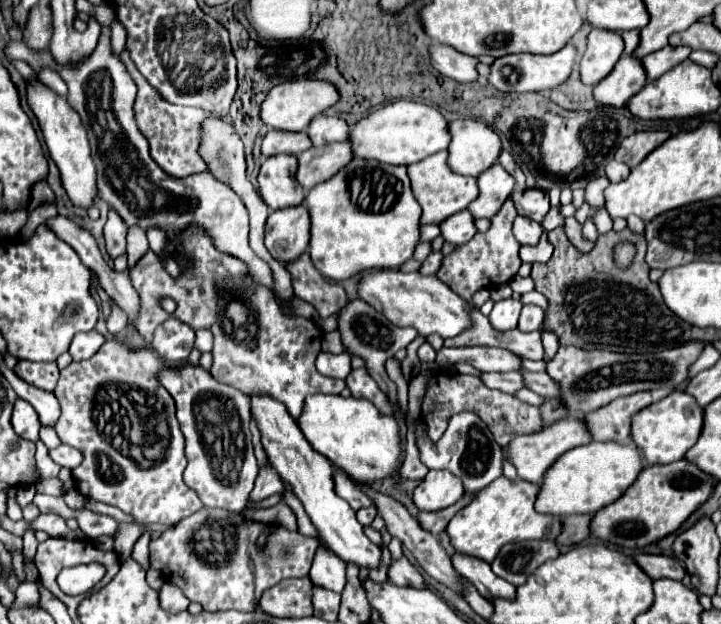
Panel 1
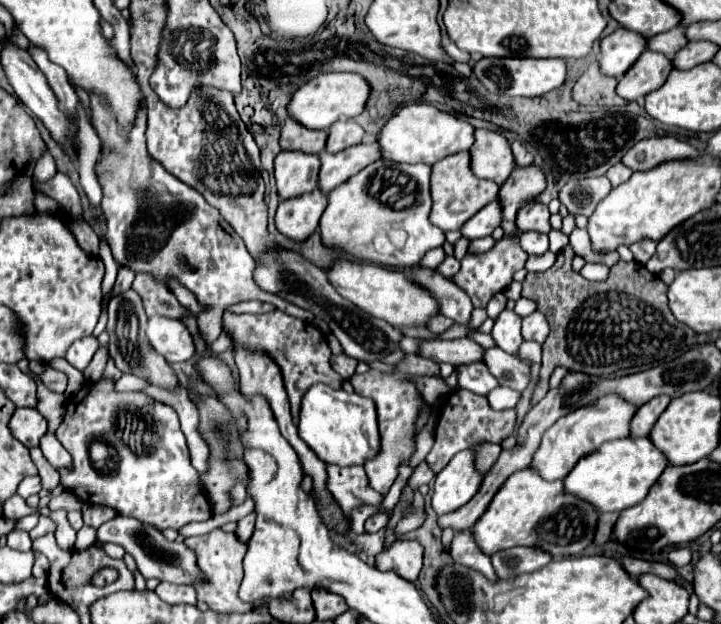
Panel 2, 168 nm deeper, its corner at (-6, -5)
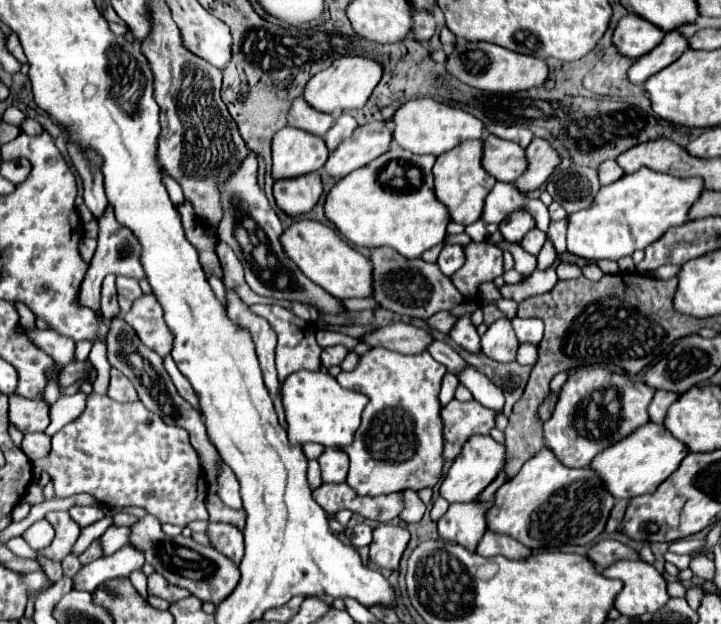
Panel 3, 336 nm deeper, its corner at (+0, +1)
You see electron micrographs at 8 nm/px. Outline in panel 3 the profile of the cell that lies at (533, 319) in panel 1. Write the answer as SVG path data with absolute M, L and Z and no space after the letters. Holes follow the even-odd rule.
M512 318L512 328L516 332L516 338L520 344L530 342L530 344L538 344L542 340L542 332L544 332L544 324L538 318Z

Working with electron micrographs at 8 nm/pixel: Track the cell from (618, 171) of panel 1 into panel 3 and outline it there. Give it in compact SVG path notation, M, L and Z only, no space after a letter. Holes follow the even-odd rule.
M606 160L600 168L598 168L598 174L600 174L600 184L606 186L606 184L612 184L616 180L620 180L624 176L624 170L616 164L616 160Z

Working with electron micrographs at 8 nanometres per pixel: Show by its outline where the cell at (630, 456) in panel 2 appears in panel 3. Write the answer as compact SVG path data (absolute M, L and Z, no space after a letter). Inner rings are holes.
M648 422L628 438L616 442L614 446L598 454L592 460L590 468L600 474L602 482L606 484L606 488L612 492L614 498L634 498L656 490L658 484L664 482L664 478L668 478L676 470L676 466L680 466L684 456L688 456L688 448L684 446L684 442L672 438L666 426Z

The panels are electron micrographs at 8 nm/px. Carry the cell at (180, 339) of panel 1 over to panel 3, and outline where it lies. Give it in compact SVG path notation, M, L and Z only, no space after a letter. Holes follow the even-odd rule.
M142 294L140 298L136 298L132 308L122 318L128 326L134 328L144 346L154 350L162 358L164 354L170 354L174 338L164 322L164 310L152 294Z

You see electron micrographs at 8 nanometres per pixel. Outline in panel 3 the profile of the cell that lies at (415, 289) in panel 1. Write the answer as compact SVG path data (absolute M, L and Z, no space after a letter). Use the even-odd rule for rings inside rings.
M296 220L282 236L280 244L292 262L318 286L328 290L334 298L370 298L372 294L372 264L366 256L348 246L330 226L318 220Z

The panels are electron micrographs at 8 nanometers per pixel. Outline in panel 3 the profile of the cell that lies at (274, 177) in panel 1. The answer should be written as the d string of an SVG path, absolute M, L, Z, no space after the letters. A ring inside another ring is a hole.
M292 126L282 128L272 142L272 176L296 178L300 174L316 172L328 160L328 148L322 138L308 134L304 130L294 130Z

